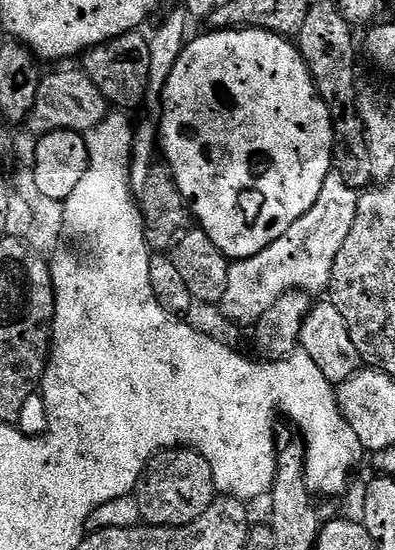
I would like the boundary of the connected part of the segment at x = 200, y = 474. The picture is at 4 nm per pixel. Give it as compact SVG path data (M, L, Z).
M188 447L159 451L144 469L136 488L142 523L151 527L183 527L213 505L216 498L212 465L200 452Z

